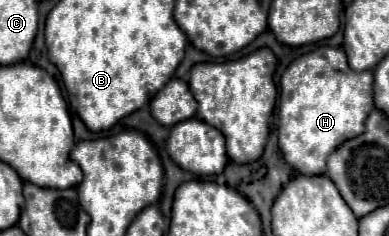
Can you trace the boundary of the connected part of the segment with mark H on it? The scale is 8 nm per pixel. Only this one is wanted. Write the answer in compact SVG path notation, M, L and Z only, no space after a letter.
M319 47L307 55L301 55L281 75L279 149L285 161L301 175L323 175L327 171L327 157L345 141L355 139L365 131L365 119L373 109L373 73L353 73L341 47Z

